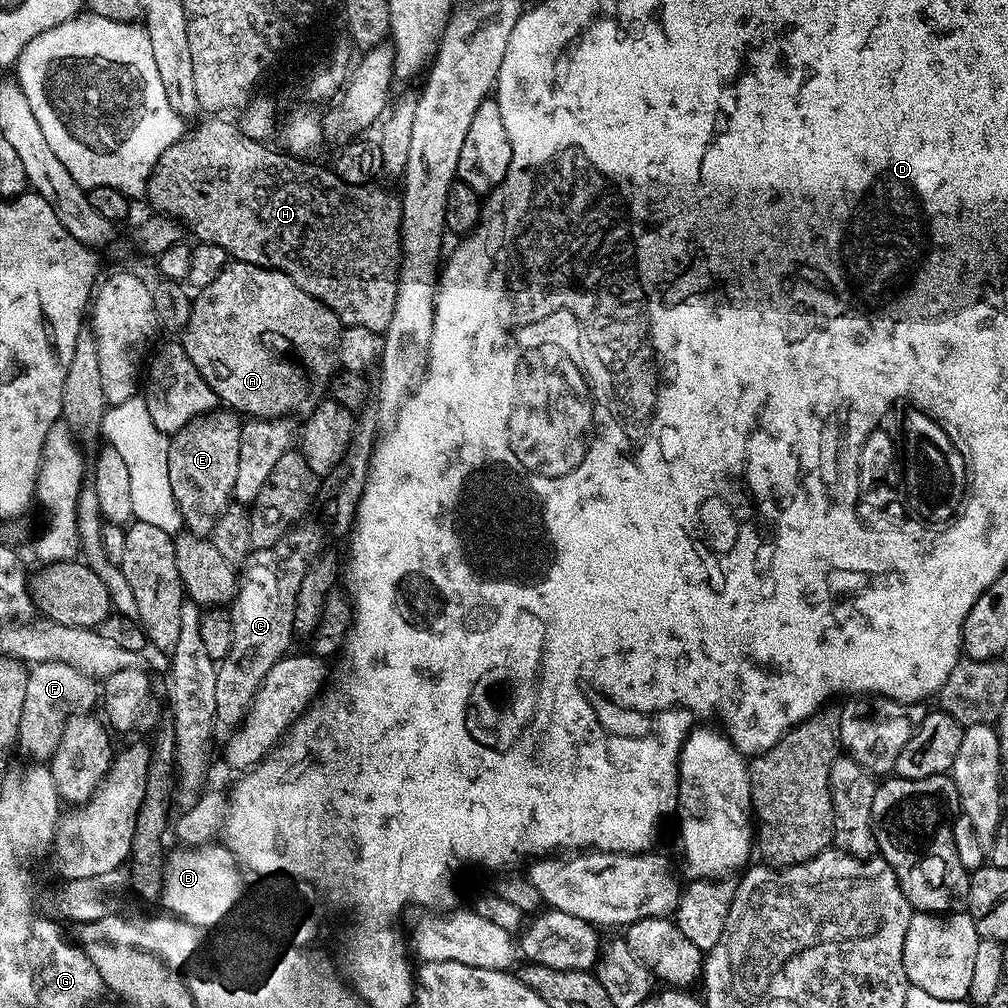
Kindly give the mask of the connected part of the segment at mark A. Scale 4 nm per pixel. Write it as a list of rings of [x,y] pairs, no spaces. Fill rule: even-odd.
[[[232,260],[210,286],[195,293],[182,343],[186,358],[190,358],[198,374],[206,378],[221,405],[248,418],[274,420],[287,417],[287,412],[296,412],[299,408],[301,413],[307,414],[325,395],[338,368],[336,355],[341,327],[340,319],[321,300],[306,294],[306,290],[286,274]]]

